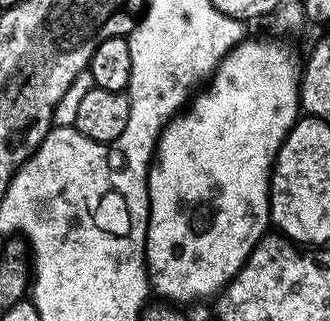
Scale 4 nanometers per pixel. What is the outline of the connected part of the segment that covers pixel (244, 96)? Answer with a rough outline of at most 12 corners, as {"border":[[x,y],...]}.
{"border":[[233,47],[163,129],[147,277],[214,299],[271,226],[301,58]]}

